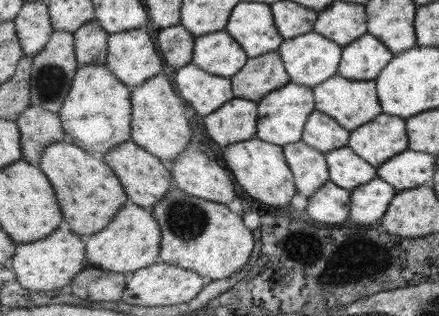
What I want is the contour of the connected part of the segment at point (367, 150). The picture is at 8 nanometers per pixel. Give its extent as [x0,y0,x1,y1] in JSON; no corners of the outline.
[349,112,410,168]

